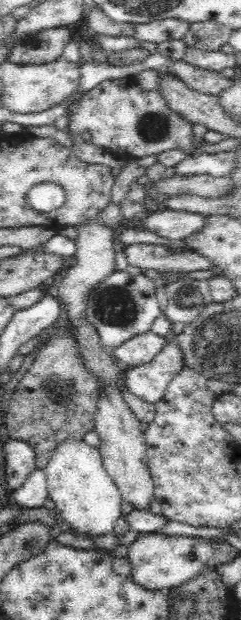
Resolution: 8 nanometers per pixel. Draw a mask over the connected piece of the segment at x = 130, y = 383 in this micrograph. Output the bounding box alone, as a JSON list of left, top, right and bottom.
[124,343,183,405]

